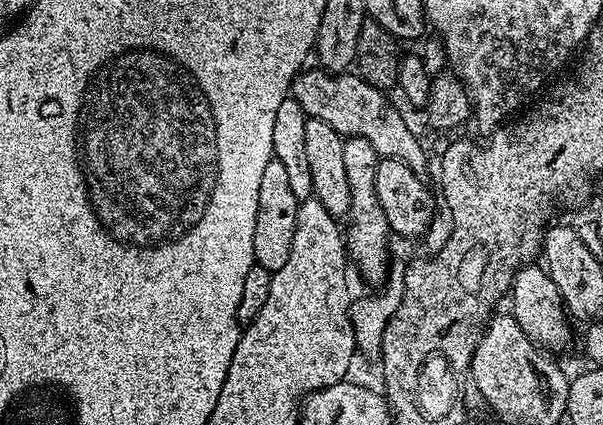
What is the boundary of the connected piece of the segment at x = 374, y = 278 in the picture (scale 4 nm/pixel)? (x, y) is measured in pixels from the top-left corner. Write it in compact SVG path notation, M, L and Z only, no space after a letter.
M347 138L345 148L345 177L349 180L351 207L345 216L345 249L350 261L359 269L359 274L371 288L379 288L387 279L389 251L387 241L393 238L389 224L385 220L385 210L377 200L377 164L380 157L373 144L364 138Z

